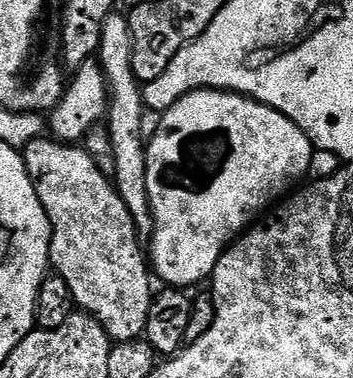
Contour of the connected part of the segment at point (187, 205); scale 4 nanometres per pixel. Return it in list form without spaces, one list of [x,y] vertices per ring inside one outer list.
[[[193,90],[191,94],[185,94],[183,98],[176,100],[176,104],[172,104],[172,108],[168,108],[163,113],[158,134],[149,139],[146,147],[148,196],[150,197],[150,211],[154,214],[154,237],[152,239],[152,245],[154,245],[154,258],[152,254],[153,273],[157,277],[159,274],[166,281],[163,283],[170,288],[190,288],[186,286],[194,286],[197,282],[204,281],[205,278],[207,281],[213,275],[216,264],[223,252],[226,251],[227,246],[235,241],[267,209],[265,206],[269,202],[275,201],[274,203],[277,203],[279,201],[277,198],[282,193],[285,195],[287,192],[293,191],[299,185],[297,182],[301,178],[303,180],[307,177],[309,162],[312,160],[314,152],[314,146],[308,140],[308,136],[291,118],[276,112],[271,106],[260,104],[255,98],[246,98],[242,94],[233,94],[230,90]]]

